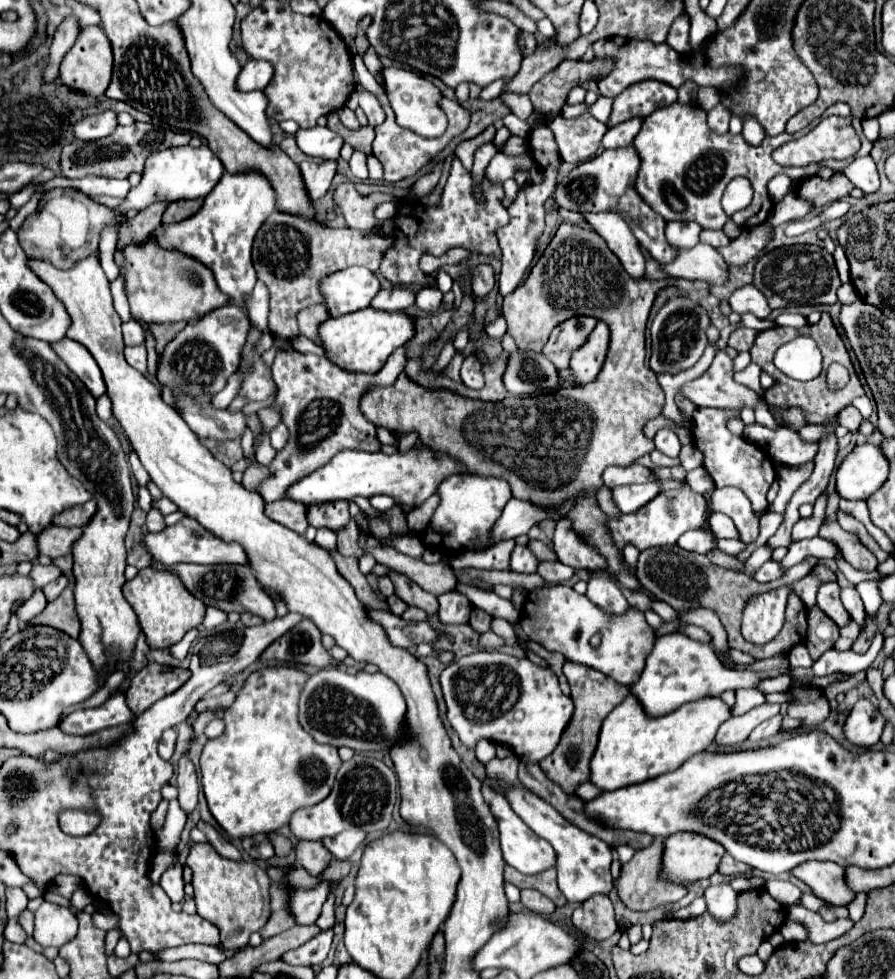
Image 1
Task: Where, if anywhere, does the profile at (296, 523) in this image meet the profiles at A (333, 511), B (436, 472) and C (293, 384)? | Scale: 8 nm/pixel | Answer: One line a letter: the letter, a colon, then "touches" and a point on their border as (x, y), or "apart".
A: touches (306, 516)
B: touches (296, 501)
C: touches (274, 500)

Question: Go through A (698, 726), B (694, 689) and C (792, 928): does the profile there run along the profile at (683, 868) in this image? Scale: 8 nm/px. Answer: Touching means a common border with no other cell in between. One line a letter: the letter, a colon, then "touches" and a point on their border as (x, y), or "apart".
A: apart
B: apart
C: apart

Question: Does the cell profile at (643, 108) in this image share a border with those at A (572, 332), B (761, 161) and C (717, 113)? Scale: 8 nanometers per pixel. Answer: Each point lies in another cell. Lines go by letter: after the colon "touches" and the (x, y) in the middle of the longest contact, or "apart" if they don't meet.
A: apart
B: touches (660, 108)
C: apart

